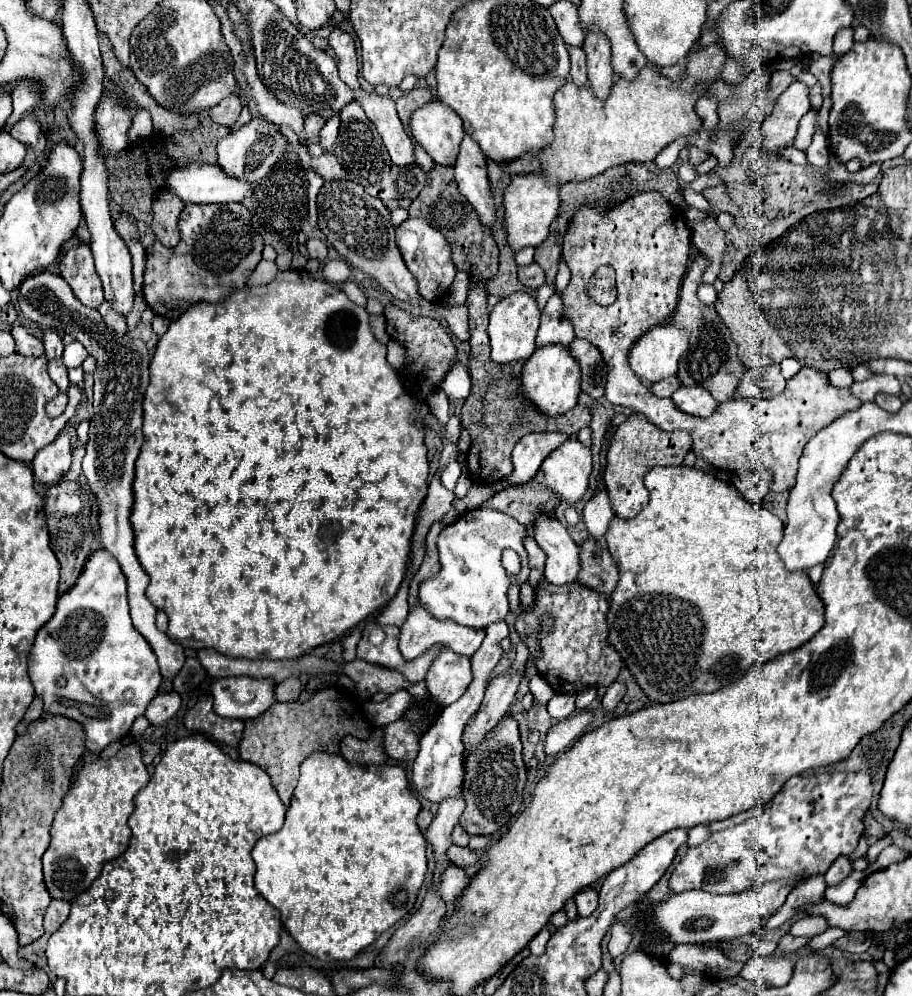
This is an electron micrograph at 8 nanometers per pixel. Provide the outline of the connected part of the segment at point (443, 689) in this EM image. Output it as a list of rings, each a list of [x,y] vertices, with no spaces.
[[[441,647],[429,667],[425,683],[431,697],[435,697],[435,701],[445,707],[463,695],[471,679],[473,675],[469,659],[453,653],[449,647]]]

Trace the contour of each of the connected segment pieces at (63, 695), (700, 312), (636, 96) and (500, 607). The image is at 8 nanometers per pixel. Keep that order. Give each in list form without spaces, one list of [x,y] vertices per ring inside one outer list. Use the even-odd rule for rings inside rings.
[[[95,551],[87,559],[79,581],[67,593],[59,595],[55,615],[39,629],[29,651],[29,677],[33,681],[35,695],[45,703],[45,711],[53,715],[65,715],[83,725],[87,733],[87,749],[93,753],[103,751],[111,741],[127,735],[133,721],[145,713],[149,701],[157,695],[159,683],[163,679],[157,667],[157,657],[145,637],[131,623],[125,577],[115,557],[111,557],[107,551]],[[81,703],[93,705],[95,709],[109,713],[109,717],[87,717],[79,709]]]
[[[699,255],[687,271],[687,277],[683,281],[683,287],[681,287],[679,305],[671,317],[671,321],[675,325],[679,325],[691,333],[691,345],[689,345],[687,353],[683,355],[683,361],[679,363],[677,377],[681,379],[683,385],[705,387],[715,397],[717,403],[723,403],[723,401],[729,401],[735,397],[737,385],[745,373],[745,365],[741,363],[741,359],[737,355],[737,345],[733,343],[731,333],[725,327],[725,323],[721,321],[721,317],[717,315],[717,311],[713,307],[703,305],[697,299],[697,287],[699,287],[699,281],[701,281],[705,267],[707,267],[707,261],[703,255]]]
[[[721,43],[693,49],[687,55],[687,69],[681,79],[667,79],[647,65],[635,81],[619,77],[607,99],[599,99],[589,85],[577,87],[567,81],[555,93],[555,125],[553,141],[539,155],[525,155],[509,163],[509,173],[531,173],[545,169],[551,181],[585,181],[605,169],[627,161],[653,161],[679,135],[691,135],[701,127],[695,113],[695,101],[705,95],[705,89],[721,81],[723,65],[729,59]]]
[[[473,509],[467,511],[463,515],[457,517],[455,523],[447,525],[437,539],[437,547],[439,547],[439,563],[441,563],[441,571],[437,577],[423,581],[419,585],[419,601],[423,601],[423,605],[435,615],[435,617],[443,617],[443,619],[453,619],[459,625],[467,625],[473,629],[487,629],[489,625],[497,623],[497,621],[505,621],[507,613],[509,613],[509,601],[507,601],[507,591],[511,585],[523,585],[529,579],[529,559],[527,559],[527,551],[525,551],[525,541],[527,537],[527,529],[515,521],[513,517],[499,513],[495,509]],[[503,549],[513,549],[517,551],[517,555],[521,557],[521,573],[517,577],[507,577],[501,569],[499,569],[499,555],[503,553]]]

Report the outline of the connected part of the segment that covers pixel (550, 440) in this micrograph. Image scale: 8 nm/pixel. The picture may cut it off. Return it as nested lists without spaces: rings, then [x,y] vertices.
[[[529,433],[527,437],[523,437],[513,449],[511,455],[513,473],[507,477],[505,483],[509,485],[527,483],[531,477],[535,477],[543,459],[567,439],[569,437],[563,433]]]

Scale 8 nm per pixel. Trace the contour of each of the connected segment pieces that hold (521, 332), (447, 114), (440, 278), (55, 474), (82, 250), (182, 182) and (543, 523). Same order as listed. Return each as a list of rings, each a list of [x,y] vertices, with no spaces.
[[[517,291],[497,303],[489,317],[489,337],[491,337],[491,359],[495,363],[511,363],[511,361],[527,361],[535,347],[535,335],[539,327],[541,309],[537,301],[525,291]]]
[[[441,101],[423,105],[411,115],[411,133],[435,163],[455,165],[465,129],[451,107]]]
[[[407,219],[395,227],[395,241],[397,241],[397,247],[403,255],[407,269],[417,279],[421,297],[427,301],[441,299],[457,275],[457,267],[451,259],[451,245],[447,243],[447,239],[437,229],[433,229],[427,221]]]
[[[61,431],[53,443],[43,447],[33,459],[33,475],[43,485],[59,483],[71,467],[71,437],[67,431]]]
[[[79,245],[69,249],[59,263],[61,277],[71,285],[73,293],[83,305],[99,307],[103,303],[103,285],[95,271],[91,249],[87,245]]]
[[[189,163],[187,167],[171,173],[167,179],[167,189],[175,191],[185,203],[243,203],[243,199],[255,191],[255,183],[227,175],[219,165]]]
[[[539,517],[533,537],[547,555],[545,579],[557,587],[575,583],[581,571],[579,545],[571,539],[565,525],[561,525],[555,517]]]

